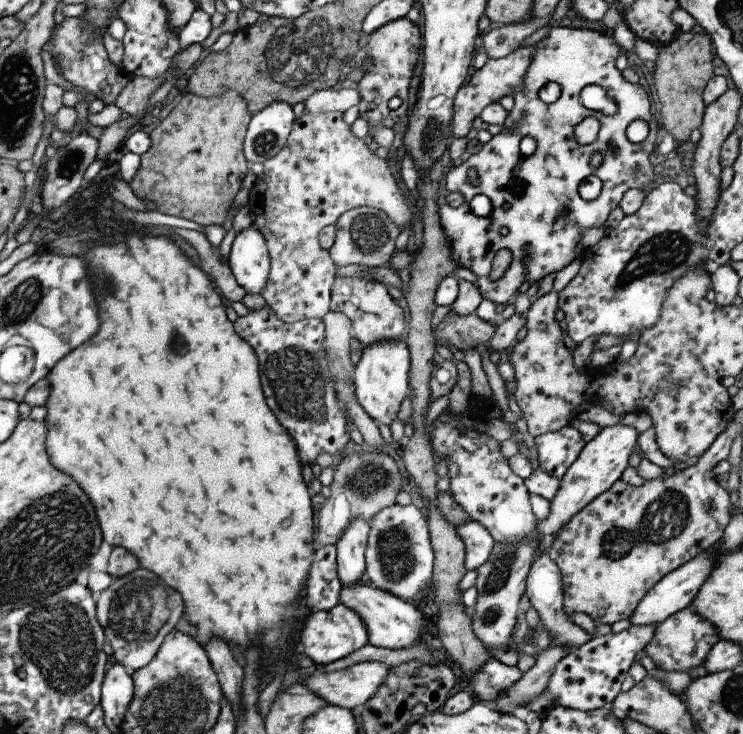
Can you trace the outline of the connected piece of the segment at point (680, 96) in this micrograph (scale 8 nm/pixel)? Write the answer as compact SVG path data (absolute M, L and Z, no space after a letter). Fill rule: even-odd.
M679 31L672 42L657 46L658 62L654 65L654 84L656 94L662 103L660 116L668 134L674 136L676 144L688 141L691 132L699 129L703 122L705 103L703 92L710 81L717 63L717 57L708 34L696 34L692 31Z

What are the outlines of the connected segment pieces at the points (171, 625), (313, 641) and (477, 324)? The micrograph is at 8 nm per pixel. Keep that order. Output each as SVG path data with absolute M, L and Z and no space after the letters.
M136 568L128 576L115 579L113 584L98 596L98 602L95 604L98 623L102 626L105 638L114 649L112 660L122 664L130 675L152 661L163 644L166 634L175 630L176 624L184 614L182 596L176 590L164 586L154 572L144 568Z
M339 603L328 611L312 611L312 614L306 618L304 628L300 632L300 640L304 644L304 653L312 658L317 667L323 667L326 664L340 660L352 654L354 651L368 645L368 630L362 622L362 618L346 608L344 604Z
M452 310L434 329L434 338L438 346L460 355L464 350L487 345L494 332L497 332L498 323L485 322L476 313L458 316Z

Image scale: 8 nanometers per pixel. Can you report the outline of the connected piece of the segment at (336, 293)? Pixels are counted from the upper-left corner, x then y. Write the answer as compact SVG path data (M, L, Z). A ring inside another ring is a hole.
M337 275L331 289L330 311L346 314L353 325L353 337L364 346L370 346L384 340L402 340L407 324L404 309L396 301L379 281Z

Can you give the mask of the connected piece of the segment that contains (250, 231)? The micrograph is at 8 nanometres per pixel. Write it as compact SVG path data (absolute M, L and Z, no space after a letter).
M249 227L237 234L227 266L246 294L262 294L271 265L266 240L256 228Z

